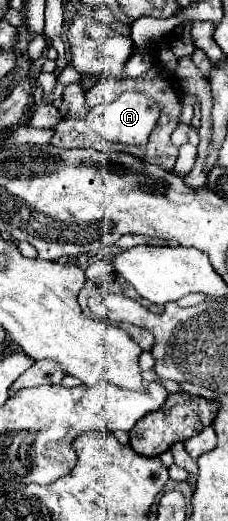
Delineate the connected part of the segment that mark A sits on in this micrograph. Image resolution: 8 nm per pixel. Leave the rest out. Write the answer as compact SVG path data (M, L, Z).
M123 92L113 104L109 106L95 106L89 110L87 114L87 126L97 132L99 136L103 136L109 142L121 142L121 144L147 144L151 130L155 128L159 118L159 104L155 104L151 98L147 98L145 94L137 94L137 92Z

